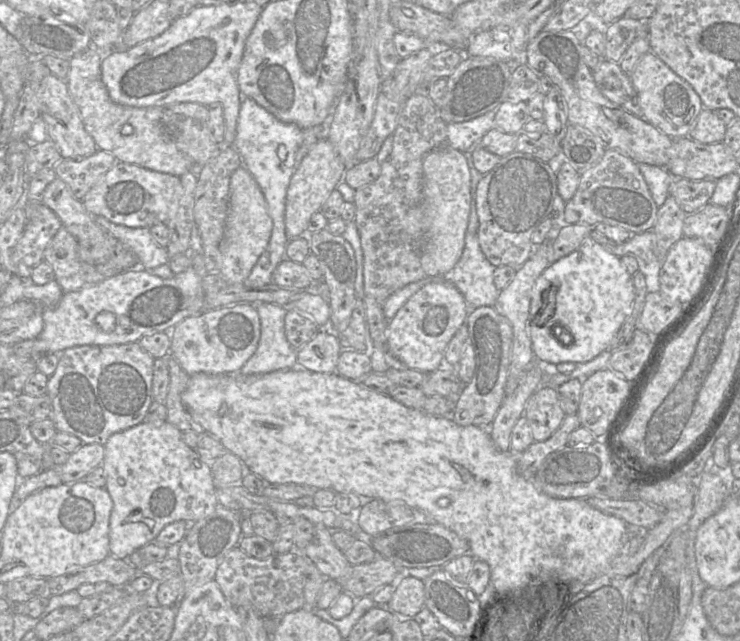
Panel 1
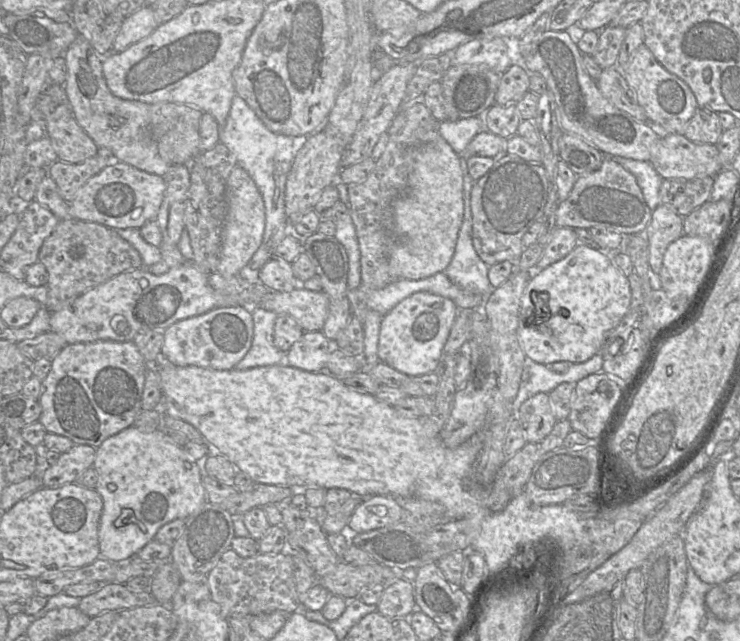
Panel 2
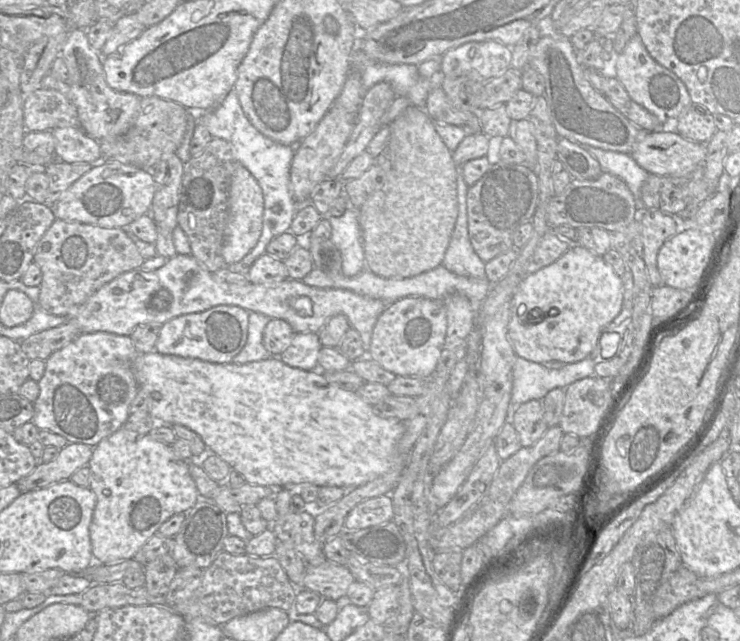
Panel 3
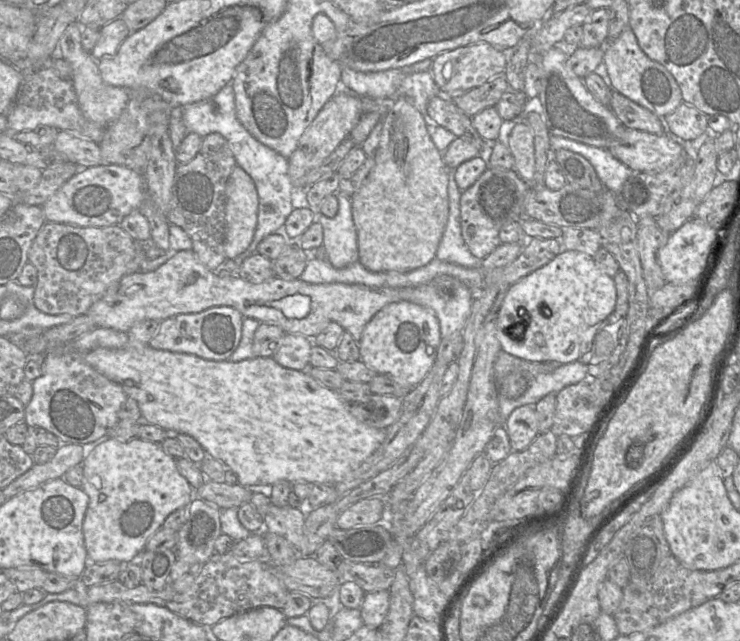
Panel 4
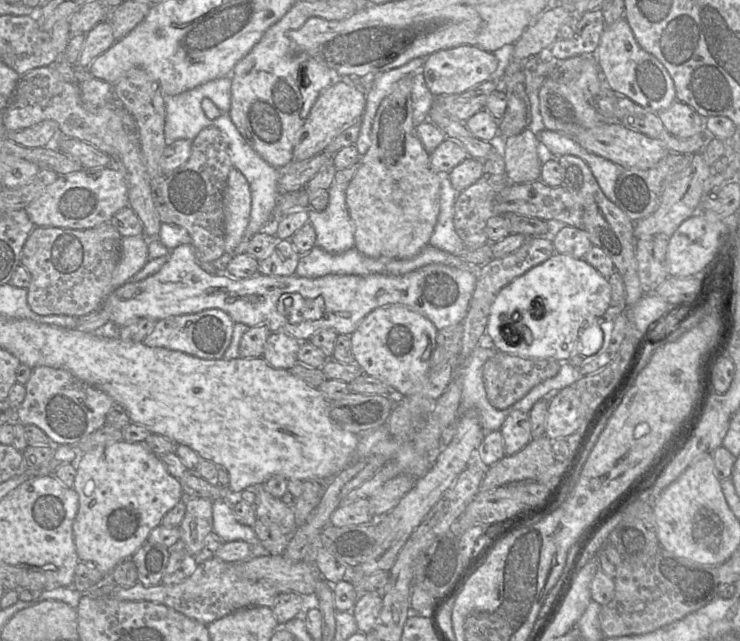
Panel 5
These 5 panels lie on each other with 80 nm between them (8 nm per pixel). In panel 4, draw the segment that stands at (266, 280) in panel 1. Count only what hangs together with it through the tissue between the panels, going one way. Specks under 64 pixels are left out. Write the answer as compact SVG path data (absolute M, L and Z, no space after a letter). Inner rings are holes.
M232 83L226 84L217 94L215 94L213 97L209 99L186 105L183 108L175 108L175 109L181 109L182 119L188 130L188 133L196 133L201 137L204 137L211 133L218 133L222 135L229 144L229 147L235 158L236 164L240 166L242 169L244 169L255 183L259 197L257 226L253 240L250 243L249 247L243 253L241 253L235 258L235 275L233 276L237 276L243 261L256 253L258 244L265 237L274 234L277 231L283 230L287 217L293 211L291 196L294 187L292 185L289 176L289 159L285 158L284 156L280 155L273 149L259 142L241 124L236 115L235 93Z

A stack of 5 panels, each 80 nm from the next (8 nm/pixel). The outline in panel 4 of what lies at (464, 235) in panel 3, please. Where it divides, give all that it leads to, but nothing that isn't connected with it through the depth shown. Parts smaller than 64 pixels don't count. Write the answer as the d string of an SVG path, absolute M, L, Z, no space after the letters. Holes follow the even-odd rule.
M449 169L448 177L449 215L436 250L436 258L466 268L479 268L481 260L471 254L461 235L460 196L462 191L455 181L455 169Z

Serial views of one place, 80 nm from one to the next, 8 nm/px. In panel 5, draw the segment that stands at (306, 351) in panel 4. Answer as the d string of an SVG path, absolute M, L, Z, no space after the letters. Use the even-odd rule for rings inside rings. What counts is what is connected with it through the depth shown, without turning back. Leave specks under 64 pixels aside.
M271 332L266 341L262 358L273 368L290 370L293 366L298 364L297 354L298 354L301 342L306 342L306 341L298 341L297 339L291 337L290 335L287 335L282 332Z

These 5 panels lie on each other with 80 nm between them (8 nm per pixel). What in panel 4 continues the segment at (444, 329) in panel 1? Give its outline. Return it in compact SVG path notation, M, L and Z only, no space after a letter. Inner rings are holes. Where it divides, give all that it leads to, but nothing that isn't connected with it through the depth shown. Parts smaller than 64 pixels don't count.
M407 301L391 303L365 325L358 343L360 360L377 375L389 375L401 386L414 388L435 361L440 341L439 323L431 309Z

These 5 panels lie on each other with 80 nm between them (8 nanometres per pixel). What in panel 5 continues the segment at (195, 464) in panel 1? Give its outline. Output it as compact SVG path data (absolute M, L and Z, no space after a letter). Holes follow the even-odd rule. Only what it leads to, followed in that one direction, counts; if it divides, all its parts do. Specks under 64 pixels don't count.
M123 440L95 447L80 458L77 474L74 479L73 489L79 497L79 506L73 522L73 536L76 552L80 562L92 562L104 575L110 575L113 568L121 561L130 559L131 556L147 541L150 532L161 524L164 515L170 511L180 500L185 499L180 482L165 468L160 458L151 452L144 443L130 443Z

